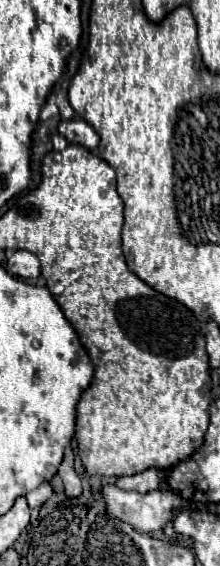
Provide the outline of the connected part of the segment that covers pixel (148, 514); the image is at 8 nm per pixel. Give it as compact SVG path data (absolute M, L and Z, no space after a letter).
M106 484L102 486L100 496L106 500L108 512L128 522L136 532L158 532L168 524L168 520L172 520L174 512L180 508L190 508L190 502L182 500L170 490L152 490L140 494Z

